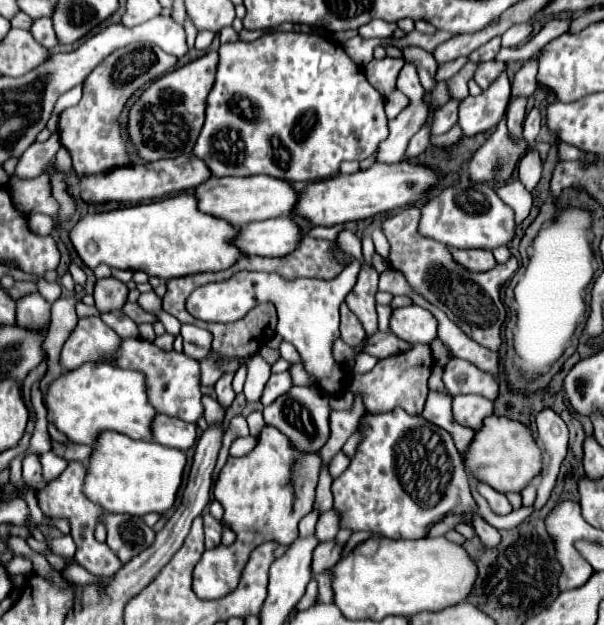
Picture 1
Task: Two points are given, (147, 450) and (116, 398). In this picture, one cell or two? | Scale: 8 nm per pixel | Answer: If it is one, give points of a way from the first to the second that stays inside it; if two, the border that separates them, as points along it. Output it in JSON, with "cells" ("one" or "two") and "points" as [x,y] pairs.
{"cells":"two","points":[[94,446],[96,445],[97,439],[104,432],[122,433],[123,435],[129,436],[131,437],[131,439],[134,440],[155,441]]}

